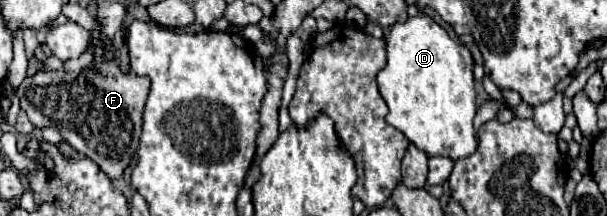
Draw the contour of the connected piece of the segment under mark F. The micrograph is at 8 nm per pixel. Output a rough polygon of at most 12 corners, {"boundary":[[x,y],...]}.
{"boundary":[[88,49],[26,77],[20,107],[120,179],[150,79]]}

